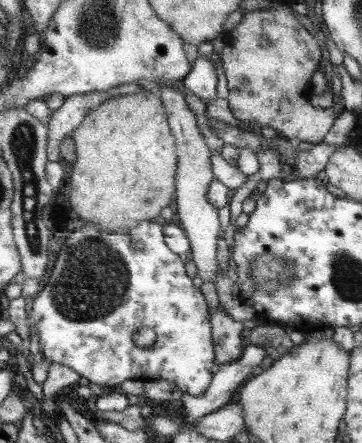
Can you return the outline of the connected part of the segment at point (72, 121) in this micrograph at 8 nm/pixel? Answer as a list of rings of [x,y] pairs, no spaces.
[[[132,83],[117,86],[115,89],[106,92],[92,92],[65,97],[62,106],[53,111],[52,116],[46,122],[48,125],[47,159],[49,161],[61,160],[60,144],[64,142],[64,138],[70,132],[76,131],[86,115],[91,110],[96,110],[105,100],[144,91],[138,83]]]

